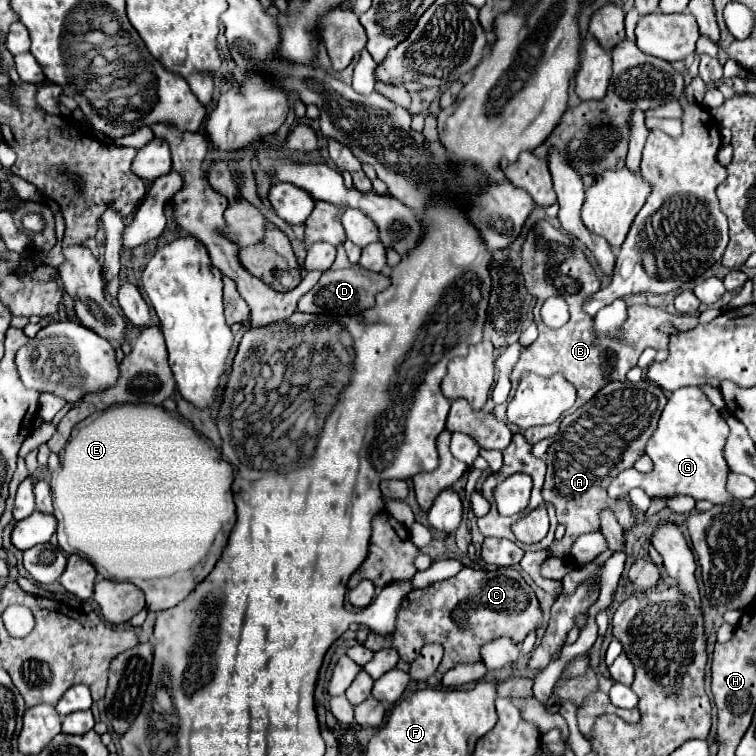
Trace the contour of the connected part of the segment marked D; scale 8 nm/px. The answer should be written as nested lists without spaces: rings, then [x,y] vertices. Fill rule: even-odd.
[[[343,244],[337,247],[337,260],[333,266],[323,272],[321,280],[299,300],[299,312],[309,312],[309,314],[325,314],[331,318],[339,316],[349,316],[349,314],[359,314],[365,308],[371,308],[375,304],[375,294],[383,292],[391,284],[389,276],[369,272],[361,268],[359,264],[349,264]]]

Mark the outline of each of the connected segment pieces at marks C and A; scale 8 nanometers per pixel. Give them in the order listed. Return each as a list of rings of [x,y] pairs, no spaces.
[[[465,566],[453,578],[435,582],[421,590],[411,590],[399,608],[395,632],[387,636],[369,632],[365,646],[373,652],[395,648],[401,660],[413,662],[425,644],[439,642],[445,648],[441,662],[441,674],[445,674],[457,664],[479,662],[479,648],[487,640],[507,636],[515,644],[523,642],[529,632],[539,628],[541,620],[543,612],[539,608],[539,600],[515,568],[497,568],[493,572],[485,572]]]
[[[611,382],[595,398],[563,418],[559,432],[547,448],[547,474],[541,490],[545,502],[555,506],[557,520],[565,526],[565,536],[547,548],[549,558],[569,560],[575,538],[599,530],[599,514],[603,510],[613,512],[623,530],[637,526],[637,516],[629,502],[609,498],[607,484],[619,472],[631,468],[645,452],[645,444],[655,432],[665,404],[663,390],[653,382]]]

